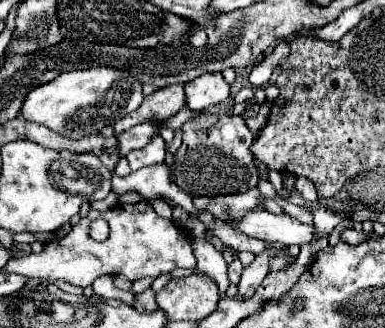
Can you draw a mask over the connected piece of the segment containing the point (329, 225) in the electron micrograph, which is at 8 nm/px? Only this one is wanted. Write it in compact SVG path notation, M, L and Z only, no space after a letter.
M307 207L307 209L313 214L313 223L315 229L319 230L319 236L327 236L341 220L347 218L347 214L335 214L335 212L329 212L329 210L320 207L316 209Z

